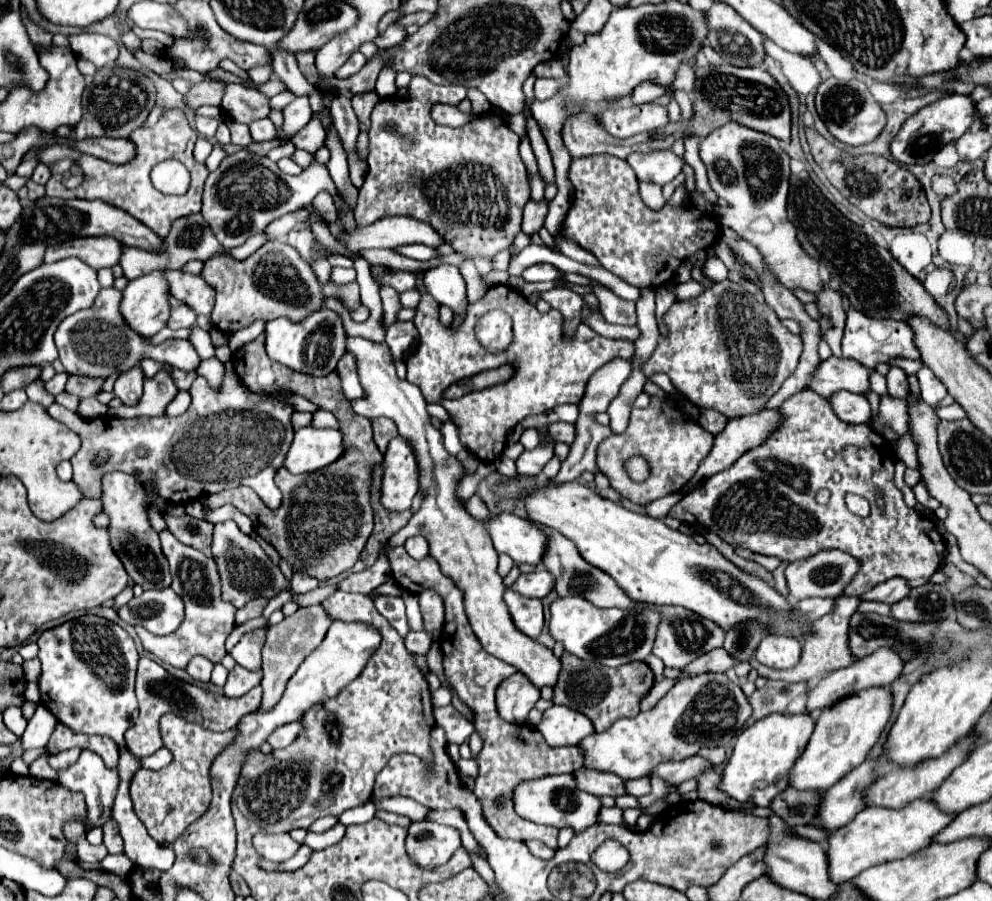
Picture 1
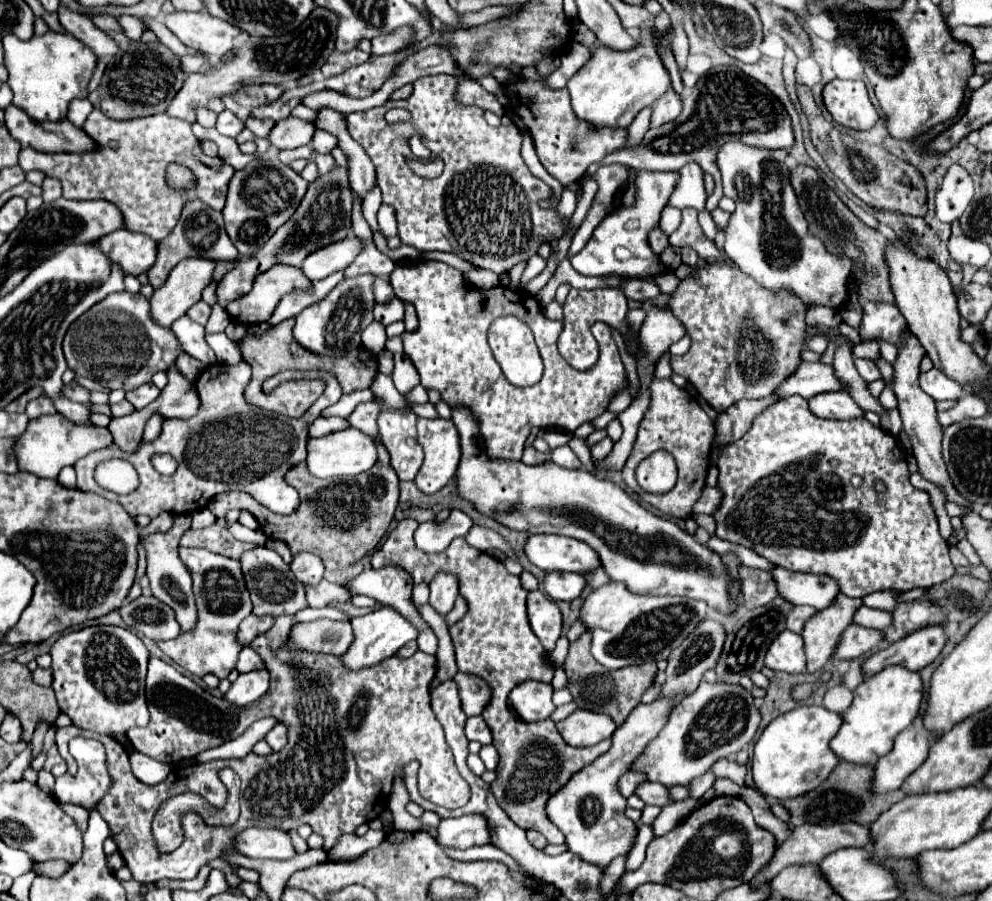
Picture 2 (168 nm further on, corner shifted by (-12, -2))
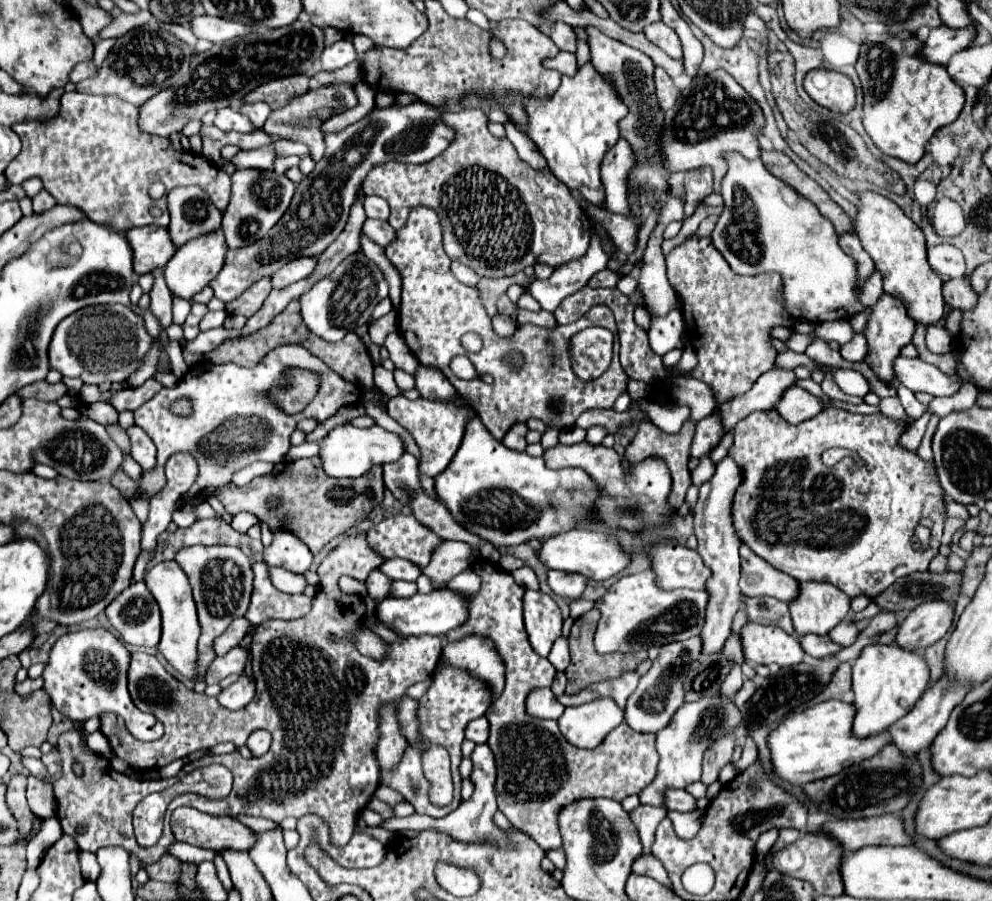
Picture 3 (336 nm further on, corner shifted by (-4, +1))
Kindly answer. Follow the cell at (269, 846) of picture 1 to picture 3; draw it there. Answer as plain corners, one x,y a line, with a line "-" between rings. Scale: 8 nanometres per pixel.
178,807
172,811
170,827
176,841
184,841
202,849
240,849
252,847
254,831
232,817
208,815
192,807

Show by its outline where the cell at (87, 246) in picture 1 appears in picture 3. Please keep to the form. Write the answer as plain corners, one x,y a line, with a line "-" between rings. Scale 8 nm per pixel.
134,227
126,231
126,237
134,251
134,269
140,275
164,267
176,253
176,245
172,243
166,227

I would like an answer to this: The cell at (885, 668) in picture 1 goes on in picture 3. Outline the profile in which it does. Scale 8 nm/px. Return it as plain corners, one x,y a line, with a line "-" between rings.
928,601
908,613
896,637
898,645
918,649
922,653
928,645
942,639
954,621
954,605
950,601

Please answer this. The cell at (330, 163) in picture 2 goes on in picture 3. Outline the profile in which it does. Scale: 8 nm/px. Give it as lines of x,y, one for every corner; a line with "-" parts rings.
350,85
320,87
316,91
308,91
306,95
294,97
286,107
282,107
278,111
272,111
272,115
268,117
268,121
264,123
262,129
266,133
276,133
276,135
292,139
296,143
308,145
310,151
312,151
312,159
320,161
320,157
326,151
326,145
324,145
324,135
320,131
320,121
324,121
324,119
318,119
318,111
320,113
330,113
330,109
332,109
334,113
340,113
340,111
348,111
348,109
352,109
356,105
358,105
358,99
354,97
354,87
350,87

